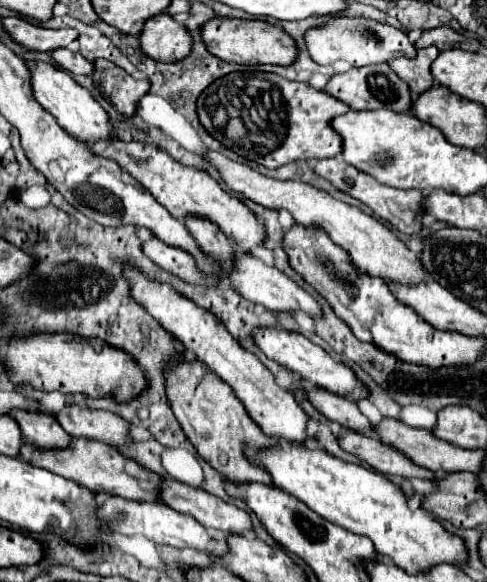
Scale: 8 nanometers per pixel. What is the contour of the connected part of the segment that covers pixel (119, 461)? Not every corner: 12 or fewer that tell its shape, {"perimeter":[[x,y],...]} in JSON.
{"perimeter":[[73,438],[71,448],[21,458],[125,500],[161,502],[159,474],[117,448]]}

